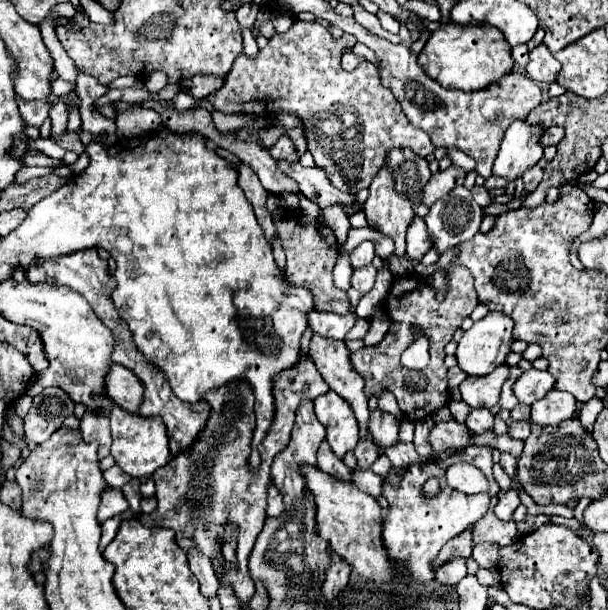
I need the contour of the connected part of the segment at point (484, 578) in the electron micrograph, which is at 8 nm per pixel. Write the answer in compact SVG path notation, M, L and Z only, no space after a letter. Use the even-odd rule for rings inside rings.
M479 569L477 579L483 585L499 585L499 573L497 569Z

